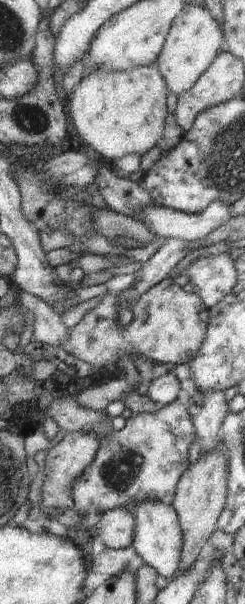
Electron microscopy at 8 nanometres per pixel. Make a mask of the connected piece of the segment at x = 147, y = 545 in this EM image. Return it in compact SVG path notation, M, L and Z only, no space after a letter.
M141 500L133 502L133 506L127 506L125 510L133 514L135 520L131 548L141 556L143 562L157 570L158 576L170 580L171 576L177 574L177 564L181 562L181 528L172 504L165 504L163 500Z

